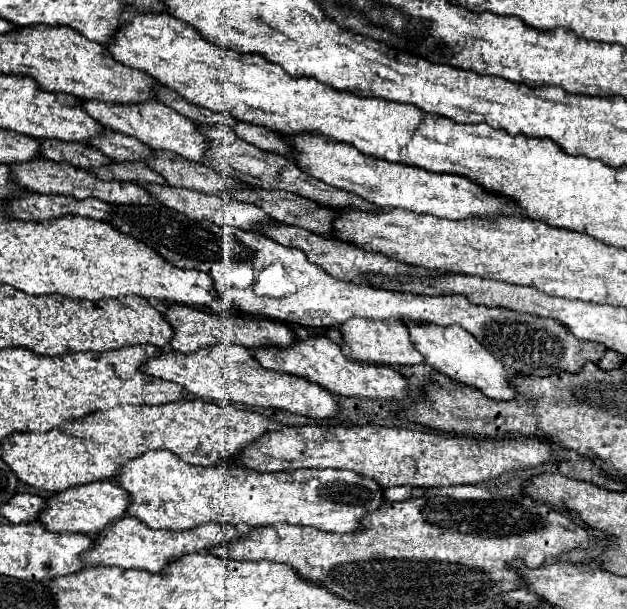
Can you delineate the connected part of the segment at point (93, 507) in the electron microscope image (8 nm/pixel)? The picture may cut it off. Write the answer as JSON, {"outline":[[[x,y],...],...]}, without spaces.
{"outline":[[[92,482],[86,486],[74,486],[64,492],[58,492],[48,498],[48,508],[40,514],[40,522],[54,532],[70,532],[96,536],[106,526],[114,524],[118,518],[124,518],[128,514],[130,506],[130,494],[120,488],[116,482]]]}

